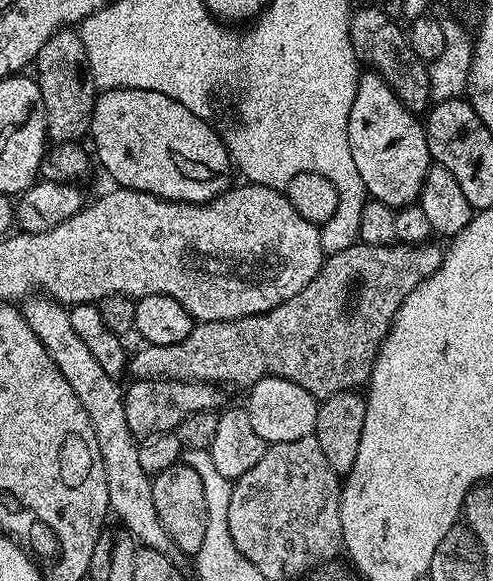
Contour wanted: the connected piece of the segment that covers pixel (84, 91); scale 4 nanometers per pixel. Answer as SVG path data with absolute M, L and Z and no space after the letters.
M60 30L52 34L35 56L33 75L39 82L41 98L45 102L48 137L55 142L82 141L82 136L88 135L91 117L95 114L97 89L89 70L85 42L78 31Z

